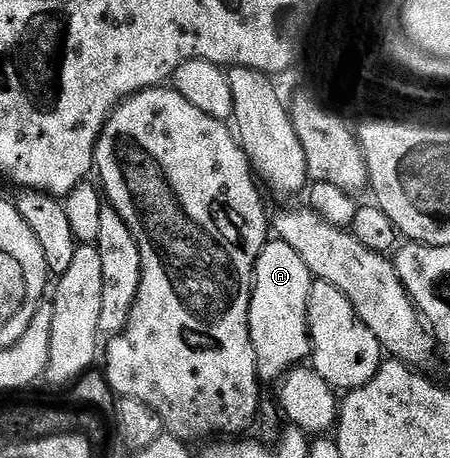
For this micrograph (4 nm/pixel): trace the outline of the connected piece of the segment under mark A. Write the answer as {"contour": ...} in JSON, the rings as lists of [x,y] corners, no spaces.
{"contour":[[[268,239],[255,259],[255,282],[251,285],[249,334],[255,351],[260,381],[282,381],[293,368],[300,367],[311,354],[311,330],[307,327],[307,303],[313,277],[289,242]]]}

